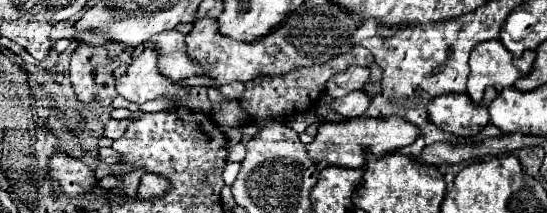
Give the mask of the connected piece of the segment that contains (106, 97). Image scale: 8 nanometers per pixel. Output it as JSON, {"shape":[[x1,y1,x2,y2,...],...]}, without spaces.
{"shape":[[107,40,101,46,91,46,85,42,77,42,75,52,71,54,71,66,69,66,69,76,71,84,75,88,75,94,79,100,85,104,89,102,99,102,101,106,111,106,113,98,117,96,115,90,115,80,113,80,113,70,119,66,127,66,131,62,131,52,121,46,121,42]]}

